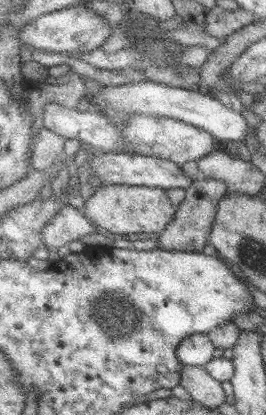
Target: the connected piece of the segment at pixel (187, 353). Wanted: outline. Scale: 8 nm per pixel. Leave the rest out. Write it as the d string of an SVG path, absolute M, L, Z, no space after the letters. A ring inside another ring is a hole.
M199 333L184 340L179 355L186 365L206 367L220 355L220 350L212 337L207 333Z

